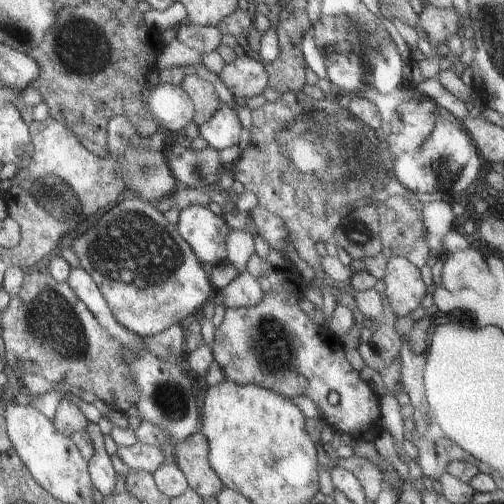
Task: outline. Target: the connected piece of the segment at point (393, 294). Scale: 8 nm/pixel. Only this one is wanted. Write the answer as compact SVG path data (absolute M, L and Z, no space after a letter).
M400 255L387 259L383 280L386 288L382 297L397 317L408 316L416 310L427 294L420 269Z

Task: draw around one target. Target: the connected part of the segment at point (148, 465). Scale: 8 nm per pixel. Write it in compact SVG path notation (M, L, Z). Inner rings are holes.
M140 441L130 446L119 446L117 454L118 458L132 470L144 470L151 473L166 463L159 447L142 444Z

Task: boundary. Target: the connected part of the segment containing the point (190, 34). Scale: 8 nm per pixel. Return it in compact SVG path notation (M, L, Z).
M188 22L182 23L177 29L178 42L194 48L201 55L216 50L222 38L222 32L216 25L196 26Z

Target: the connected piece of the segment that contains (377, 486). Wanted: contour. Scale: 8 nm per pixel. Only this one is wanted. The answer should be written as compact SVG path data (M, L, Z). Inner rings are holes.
M352 455L350 458L337 458L338 467L350 470L360 481L367 502L376 502L382 492L382 469L378 464L373 464L370 459Z

